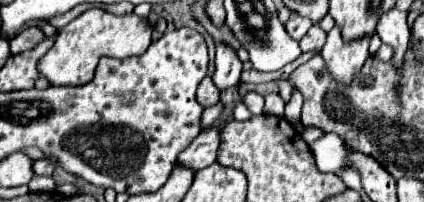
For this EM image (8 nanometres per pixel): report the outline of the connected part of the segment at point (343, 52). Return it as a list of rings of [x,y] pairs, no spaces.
[[[334,26],[328,32],[328,40],[320,54],[330,74],[334,74],[334,78],[338,78],[340,82],[350,82],[350,78],[354,78],[354,74],[360,72],[364,60],[370,56],[368,46],[370,46],[370,36],[344,42],[338,26]]]

